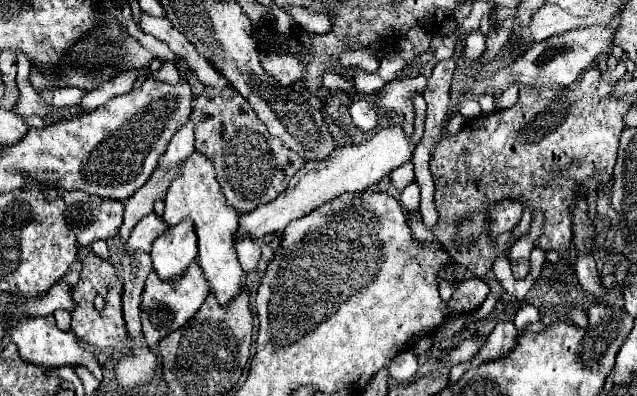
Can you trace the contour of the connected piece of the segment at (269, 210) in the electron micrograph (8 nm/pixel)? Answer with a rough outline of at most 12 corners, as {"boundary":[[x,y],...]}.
{"boundary":[[401,122],[307,162],[287,192],[239,216],[235,242],[283,232],[409,162]]}

